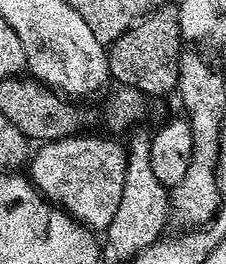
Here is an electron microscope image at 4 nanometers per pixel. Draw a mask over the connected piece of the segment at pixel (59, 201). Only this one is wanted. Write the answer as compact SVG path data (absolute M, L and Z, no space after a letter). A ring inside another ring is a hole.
M71 136L68 138L58 138L54 142L44 142L37 147L38 151L33 151L32 157L28 162L28 177L35 186L38 187L39 194L46 199L47 202L63 209L66 213L72 215L77 222L89 228L94 232L105 231L108 224L112 224L112 216L116 216L116 208L120 204L120 196L124 192L124 172L126 171L126 151L123 143L120 141L113 142L110 138L78 138L79 136Z

